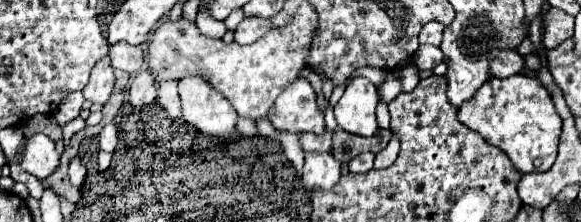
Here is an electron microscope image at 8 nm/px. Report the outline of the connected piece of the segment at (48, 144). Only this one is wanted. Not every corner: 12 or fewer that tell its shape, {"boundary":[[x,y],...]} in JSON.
{"boundary":[[27,136],[19,166],[47,178],[59,166],[55,142]]}

